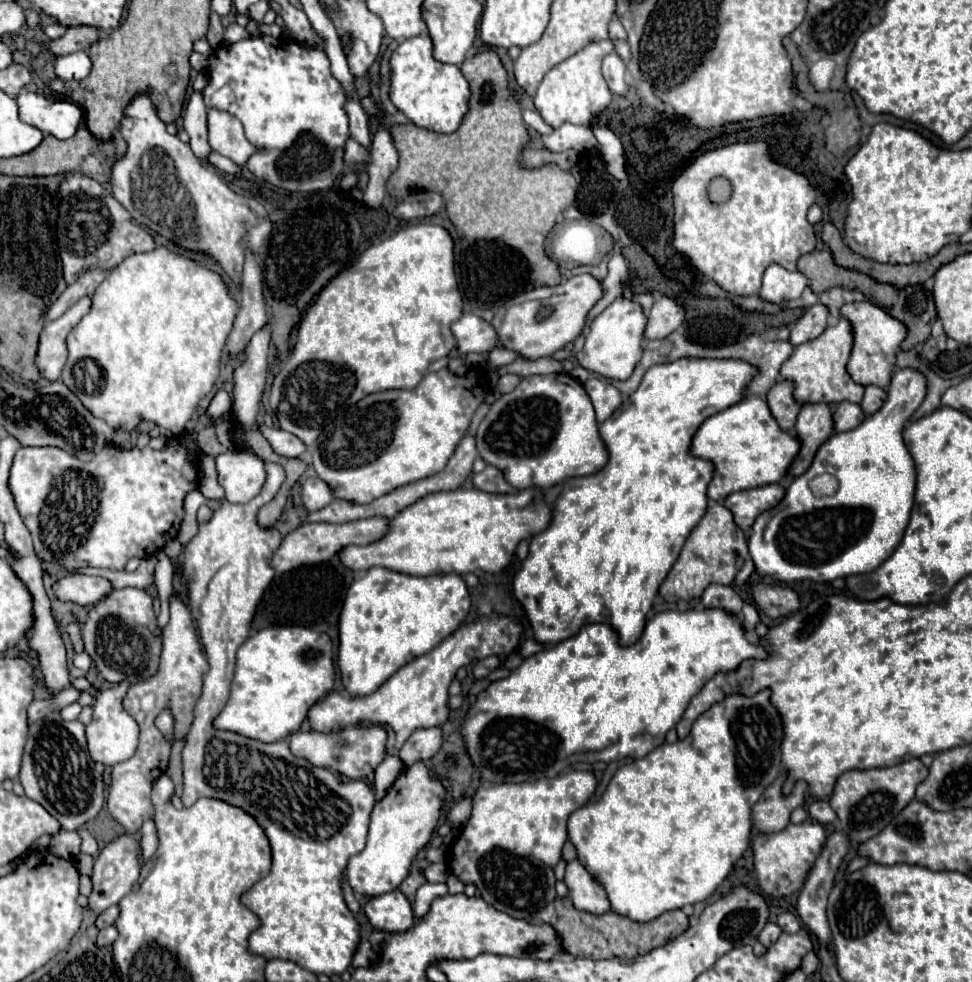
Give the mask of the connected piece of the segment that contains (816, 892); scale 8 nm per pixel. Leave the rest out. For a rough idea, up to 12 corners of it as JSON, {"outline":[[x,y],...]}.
{"outline":[[834,832],[800,890],[796,912],[822,946],[832,942],[826,900],[848,852]]}

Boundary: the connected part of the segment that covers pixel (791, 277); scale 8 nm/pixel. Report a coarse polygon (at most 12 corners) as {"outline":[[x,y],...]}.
{"outline":[[768,266],[760,298],[786,304],[808,286],[804,274]]}

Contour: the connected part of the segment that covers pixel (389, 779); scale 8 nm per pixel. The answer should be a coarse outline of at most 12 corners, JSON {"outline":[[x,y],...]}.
{"outline":[[386,756],[376,768],[374,792],[382,800],[404,770],[398,756]]}

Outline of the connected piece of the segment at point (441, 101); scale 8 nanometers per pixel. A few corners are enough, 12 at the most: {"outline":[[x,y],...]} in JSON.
{"outline":[[428,34],[390,56],[390,100],[416,126],[450,134],[468,112],[458,66]]}

